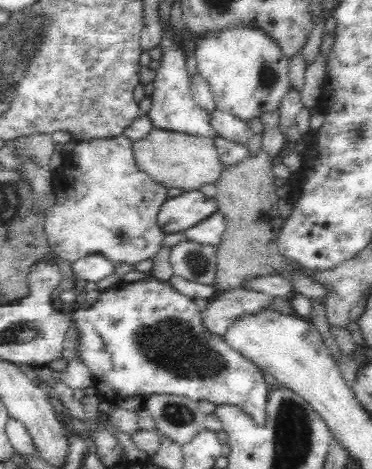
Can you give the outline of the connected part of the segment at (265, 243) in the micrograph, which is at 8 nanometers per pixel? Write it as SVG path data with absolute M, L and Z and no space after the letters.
M260 151L258 156L248 156L234 164L234 166L228 166L223 168L221 175L215 182L217 194L214 197L217 202L217 208L224 213L226 217L226 230L221 241L217 244L217 271L216 278L212 284L218 290L218 292L228 292L228 290L236 290L236 288L246 288L246 282L252 280L252 278L258 278L258 276L278 274L280 272L299 272L304 276L310 276L313 279L317 279L317 273L309 271L304 267L294 265L294 263L288 263L278 250L277 236L280 232L283 218L278 211L278 200L280 198L276 195L277 188L274 187L274 176L272 171L272 159L268 153Z

